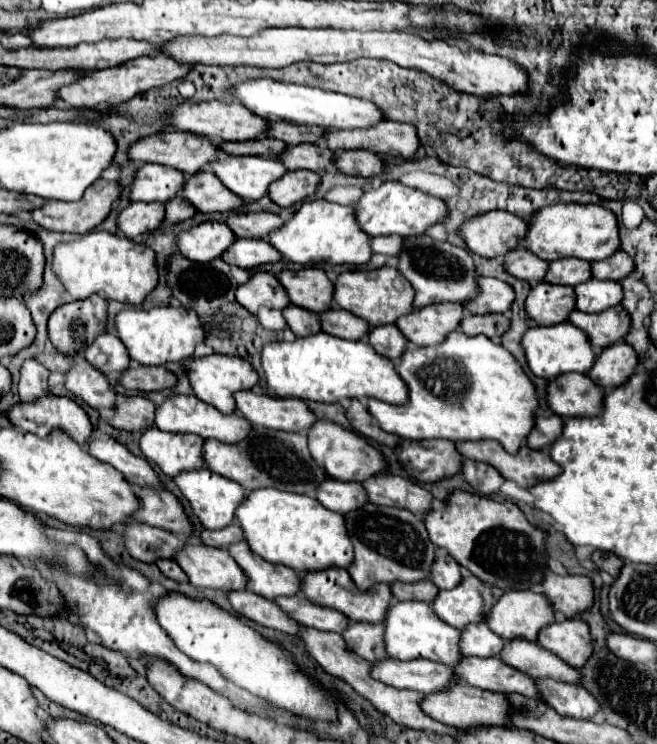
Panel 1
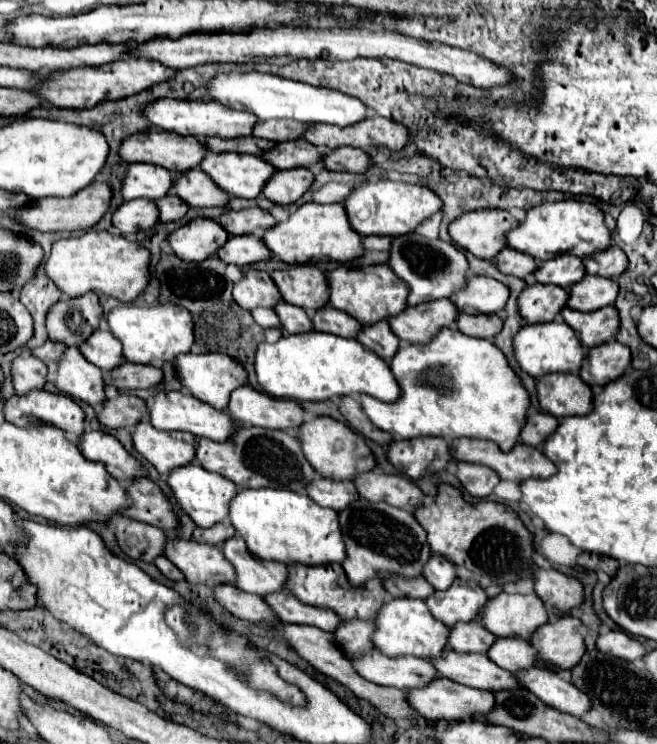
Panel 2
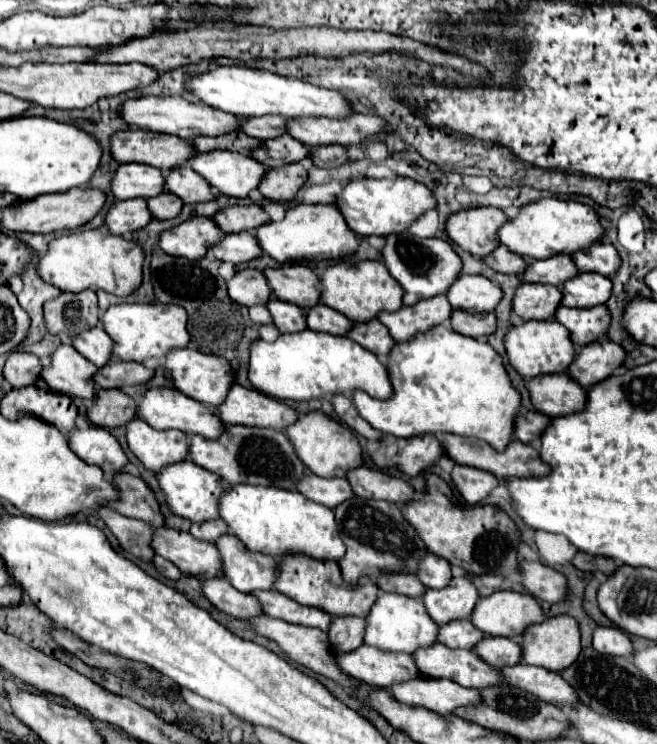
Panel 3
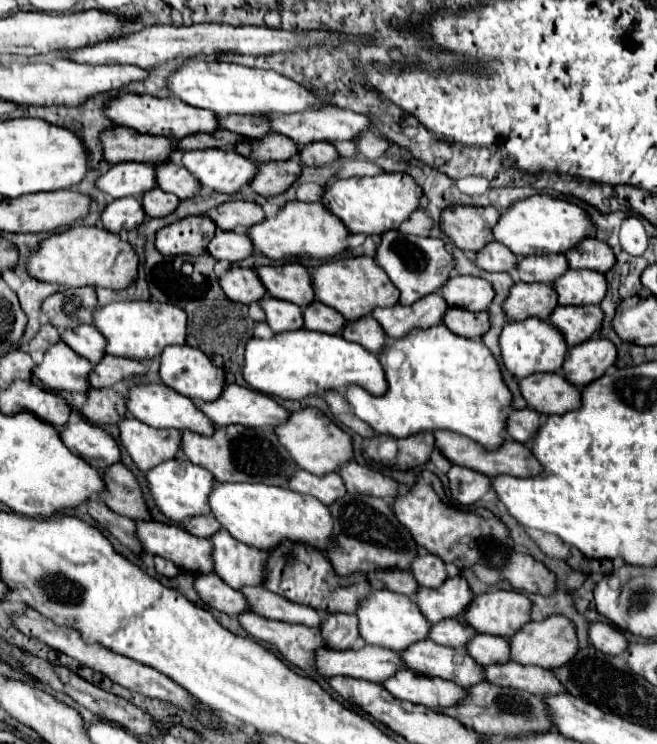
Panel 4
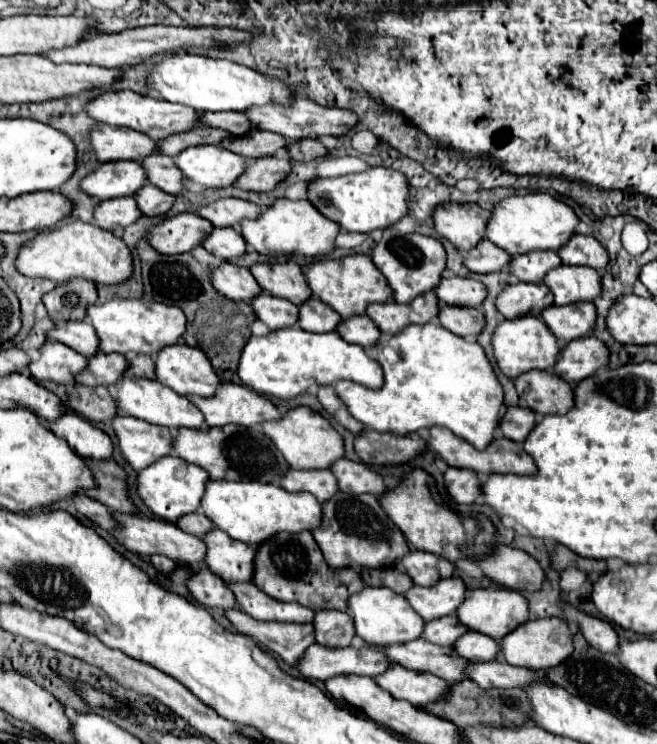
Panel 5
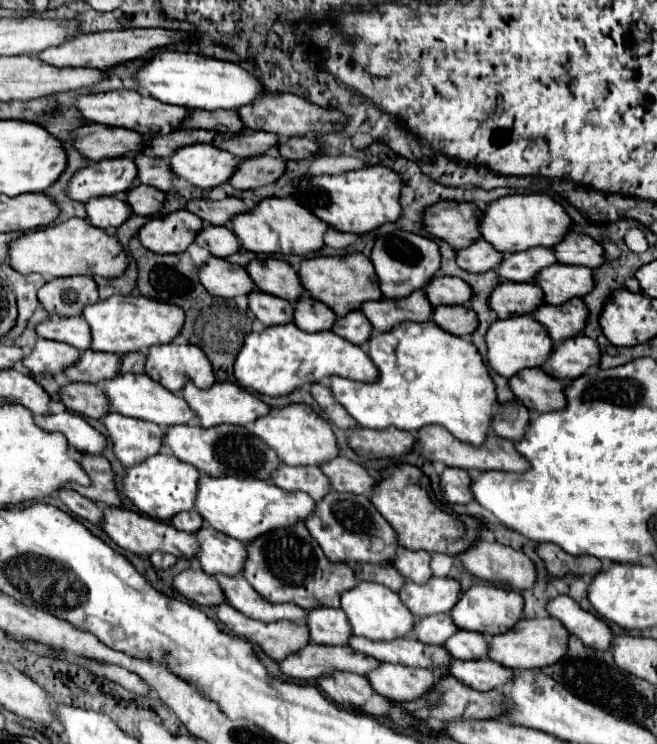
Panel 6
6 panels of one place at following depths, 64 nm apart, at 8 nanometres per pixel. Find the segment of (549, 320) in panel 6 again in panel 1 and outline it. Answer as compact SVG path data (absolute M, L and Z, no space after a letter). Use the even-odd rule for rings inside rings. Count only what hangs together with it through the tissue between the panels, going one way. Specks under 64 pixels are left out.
M622 306L608 308L600 314L586 314L586 312L574 310L570 314L570 322L588 334L596 350L608 348L610 344L624 340L630 328L628 312L624 312Z

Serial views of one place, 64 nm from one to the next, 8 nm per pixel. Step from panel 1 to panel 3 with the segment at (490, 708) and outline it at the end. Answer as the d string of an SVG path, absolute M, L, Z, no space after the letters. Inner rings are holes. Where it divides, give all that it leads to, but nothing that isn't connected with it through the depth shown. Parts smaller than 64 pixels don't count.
M420 678L404 684L394 684L390 692L402 704L422 706L440 716L454 714L456 708L476 704L476 698L480 700L478 690L464 688L452 680L442 678Z

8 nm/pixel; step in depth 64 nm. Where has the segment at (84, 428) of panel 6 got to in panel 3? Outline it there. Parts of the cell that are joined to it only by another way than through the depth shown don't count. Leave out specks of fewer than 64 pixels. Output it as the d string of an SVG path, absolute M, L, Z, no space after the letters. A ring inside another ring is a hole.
M78 424L70 434L70 448L88 464L96 464L104 470L106 478L114 478L128 464L128 458L118 440L104 428Z

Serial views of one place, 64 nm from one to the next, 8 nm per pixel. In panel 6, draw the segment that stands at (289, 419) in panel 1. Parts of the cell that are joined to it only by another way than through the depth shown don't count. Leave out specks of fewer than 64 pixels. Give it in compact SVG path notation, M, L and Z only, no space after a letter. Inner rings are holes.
M222 382L222 384L214 384L208 390L200 390L194 384L188 384L182 392L184 400L190 404L192 410L198 412L200 418L200 426L202 428L210 428L216 424L238 424L238 426L246 426L256 422L260 416L266 416L268 410L272 410L266 402L262 402L258 396L242 390L242 386L232 384L232 382Z

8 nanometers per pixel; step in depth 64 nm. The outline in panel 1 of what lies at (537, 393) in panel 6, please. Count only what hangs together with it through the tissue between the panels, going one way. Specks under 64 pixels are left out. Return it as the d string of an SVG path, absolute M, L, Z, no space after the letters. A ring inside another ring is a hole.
M570 372L550 380L548 404L558 416L596 416L604 404L604 390L586 374Z

